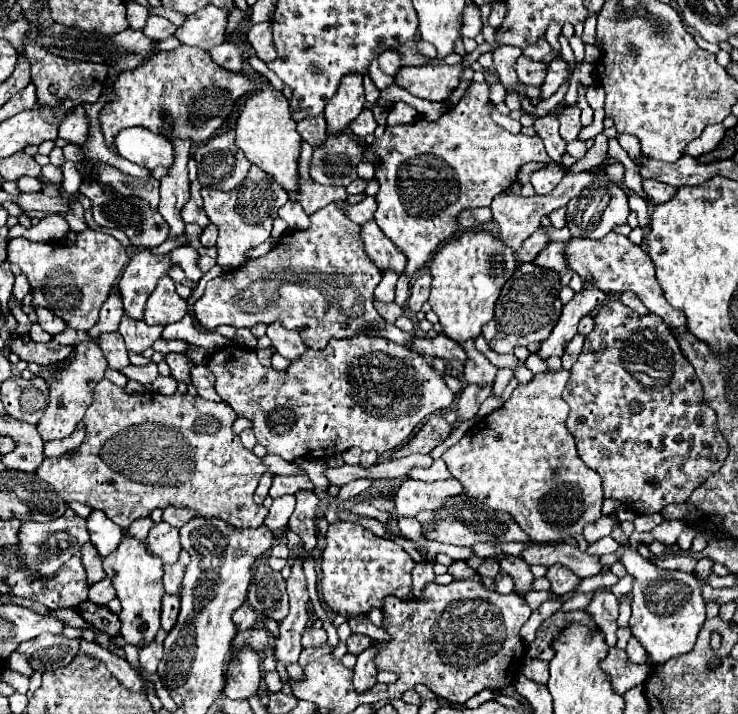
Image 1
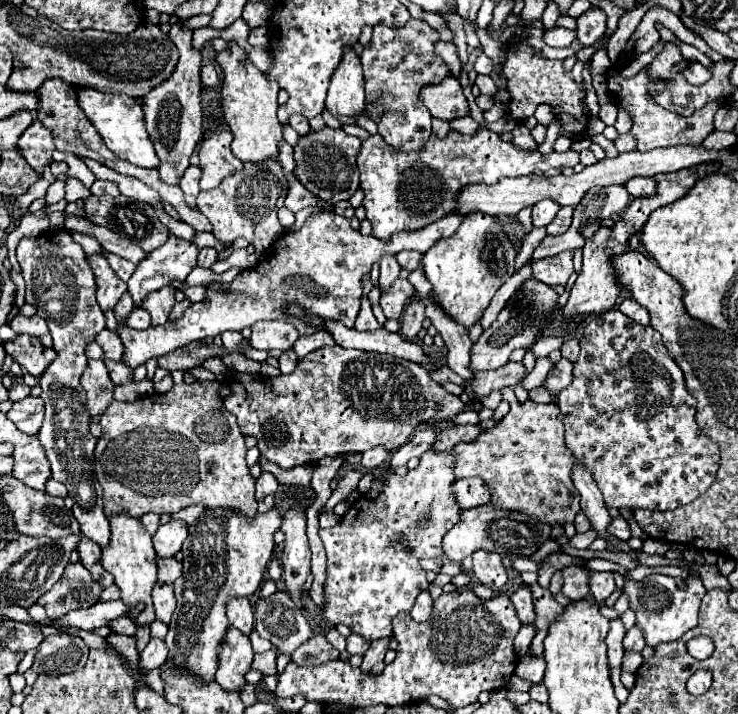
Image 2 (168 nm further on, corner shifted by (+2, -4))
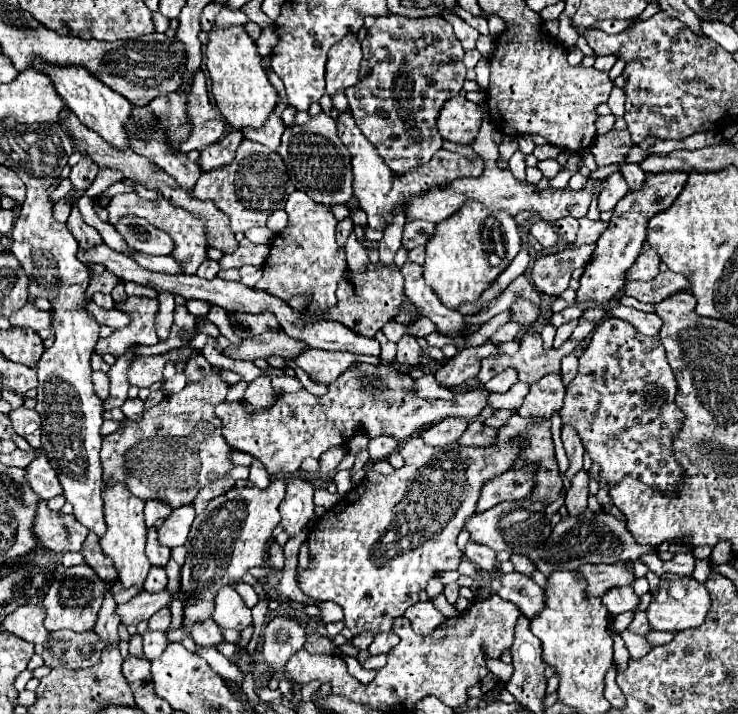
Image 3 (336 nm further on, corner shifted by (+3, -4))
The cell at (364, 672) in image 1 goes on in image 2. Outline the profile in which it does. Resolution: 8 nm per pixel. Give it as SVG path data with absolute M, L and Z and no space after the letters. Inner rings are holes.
M383 637L383 639L375 639L375 641L371 641L367 653L363 655L363 665L361 665L361 669L369 673L373 665L377 665L377 663L383 661L387 649L389 649L389 637Z

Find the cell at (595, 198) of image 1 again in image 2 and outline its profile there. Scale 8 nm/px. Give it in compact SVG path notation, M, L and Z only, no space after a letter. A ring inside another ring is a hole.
M623 185L595 187L591 189L575 207L573 229L583 231L585 237L591 237L599 229L599 221L619 215L629 205L629 191Z

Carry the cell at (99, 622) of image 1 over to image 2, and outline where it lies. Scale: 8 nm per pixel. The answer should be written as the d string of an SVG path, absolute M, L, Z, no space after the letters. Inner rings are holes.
M113 633L113 635L107 637L107 641L117 649L119 655L123 655L123 657L127 659L127 663L129 663L131 669L145 673L145 671L139 667L139 651L137 651L137 647L135 647L135 637L127 637L127 635Z

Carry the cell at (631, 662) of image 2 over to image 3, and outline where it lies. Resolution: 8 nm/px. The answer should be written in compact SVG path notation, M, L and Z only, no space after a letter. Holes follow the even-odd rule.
M622 631L620 635L622 635L622 639L630 651L630 659L640 659L642 655L646 655L652 649L652 645L642 635L634 635L630 631Z

